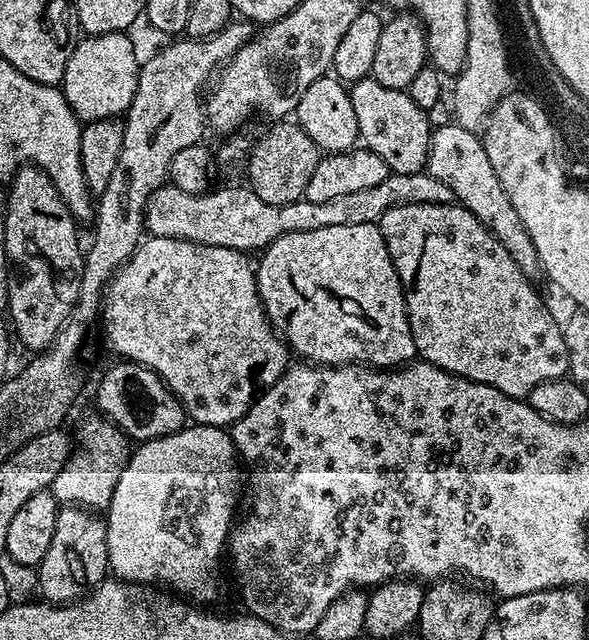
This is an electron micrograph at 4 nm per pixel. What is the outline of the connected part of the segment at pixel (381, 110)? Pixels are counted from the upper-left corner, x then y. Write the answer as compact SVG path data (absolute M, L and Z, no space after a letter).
M371 78L355 81L350 91L363 147L378 154L378 158L386 162L389 173L414 174L425 171L434 131L433 125L428 125L429 113L417 106L407 91L382 86L382 82Z

